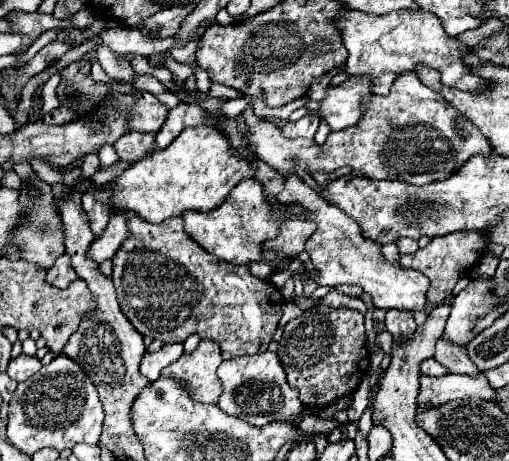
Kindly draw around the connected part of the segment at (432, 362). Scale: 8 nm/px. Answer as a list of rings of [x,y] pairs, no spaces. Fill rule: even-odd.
[[[434,358],[424,360],[420,366],[420,375],[439,377],[448,374],[450,374],[448,369],[440,365]]]

